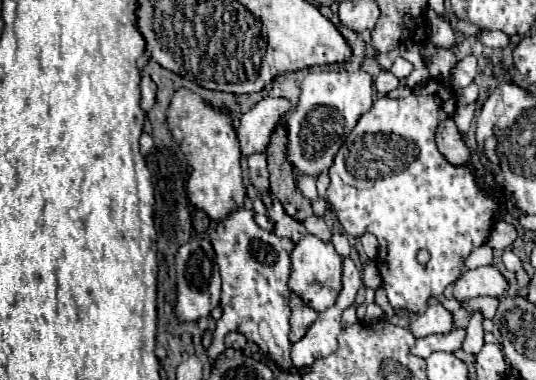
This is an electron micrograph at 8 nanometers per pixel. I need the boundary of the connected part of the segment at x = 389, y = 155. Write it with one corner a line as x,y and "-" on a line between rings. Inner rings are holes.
434,79
420,89
414,89
406,99
376,99
372,109
358,119
358,125
352,129
350,137
346,137
342,149
338,149
328,171
328,201
336,209
346,235
362,237
370,233
384,245
388,271
386,277
382,277
382,287
386,289
388,301
394,309
408,309
416,315
422,315
428,301
432,297
440,297
442,291
462,275
462,261
486,243
492,229
492,213
496,207
494,199
482,193
468,167
450,165
434,143
438,123
452,117
454,109
456,97
452,89
-
420,249
430,251
430,261
426,265
416,261
416,253

